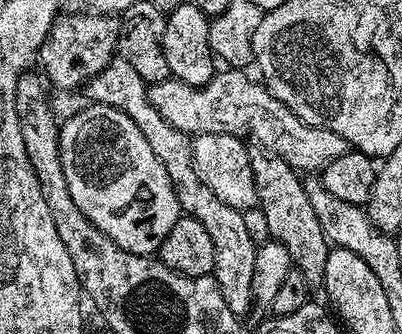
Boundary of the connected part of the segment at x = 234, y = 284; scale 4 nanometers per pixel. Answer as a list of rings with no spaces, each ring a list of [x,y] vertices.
[[[115,59],[100,71],[91,81],[86,82],[84,93],[90,96],[89,100],[96,105],[116,107],[136,127],[140,127],[144,139],[148,139],[148,147],[156,151],[160,163],[164,163],[164,171],[168,171],[168,179],[178,196],[181,212],[187,217],[195,217],[200,223],[204,223],[204,231],[212,235],[212,243],[216,251],[214,260],[214,282],[220,287],[220,295],[224,295],[224,303],[228,303],[228,311],[238,318],[245,318],[245,313],[252,309],[252,270],[256,267],[256,251],[258,245],[248,235],[248,227],[244,227],[242,218],[243,210],[228,207],[200,179],[200,175],[194,166],[192,151],[194,146],[191,138],[180,129],[174,129],[162,118],[160,111],[150,105],[148,82],[140,79],[129,64],[121,59]]]

